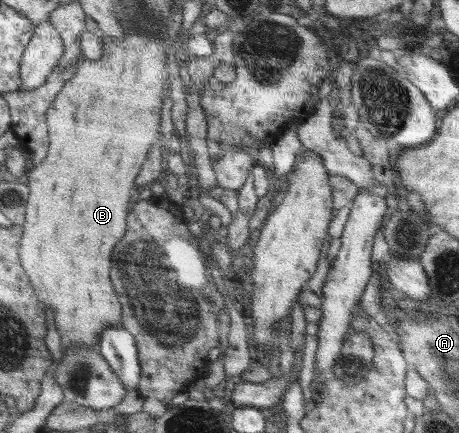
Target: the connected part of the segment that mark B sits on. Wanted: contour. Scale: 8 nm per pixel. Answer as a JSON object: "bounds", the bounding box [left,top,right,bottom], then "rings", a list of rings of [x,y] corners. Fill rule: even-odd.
{"bounds":[20,24,169,349],"rings":[[[127,24],[124,28],[124,40],[104,36],[101,57],[98,60],[81,57],[77,62],[78,70],[75,75],[64,83],[64,92],[59,92],[60,100],[56,100],[56,108],[52,108],[52,112],[48,112],[47,128],[52,128],[52,152],[48,152],[48,160],[42,160],[28,171],[29,199],[25,202],[27,204],[25,222],[21,226],[20,264],[23,264],[24,272],[27,272],[28,278],[32,276],[31,283],[36,284],[36,292],[40,292],[40,300],[44,300],[44,304],[50,304],[56,310],[54,322],[60,330],[64,349],[68,345],[98,347],[100,333],[106,326],[122,326],[120,322],[120,302],[118,302],[118,296],[116,296],[116,292],[112,288],[112,282],[110,282],[110,254],[112,254],[110,250],[114,250],[116,242],[126,232],[126,214],[128,214],[130,192],[134,188],[134,178],[138,176],[152,144],[160,136],[160,110],[162,110],[162,104],[165,101],[163,90],[169,88],[168,73],[166,72],[168,54],[163,43],[165,41],[160,41],[160,39],[162,39],[162,36],[154,36],[154,38],[152,36],[138,36],[138,32],[134,30],[134,25]]]}

